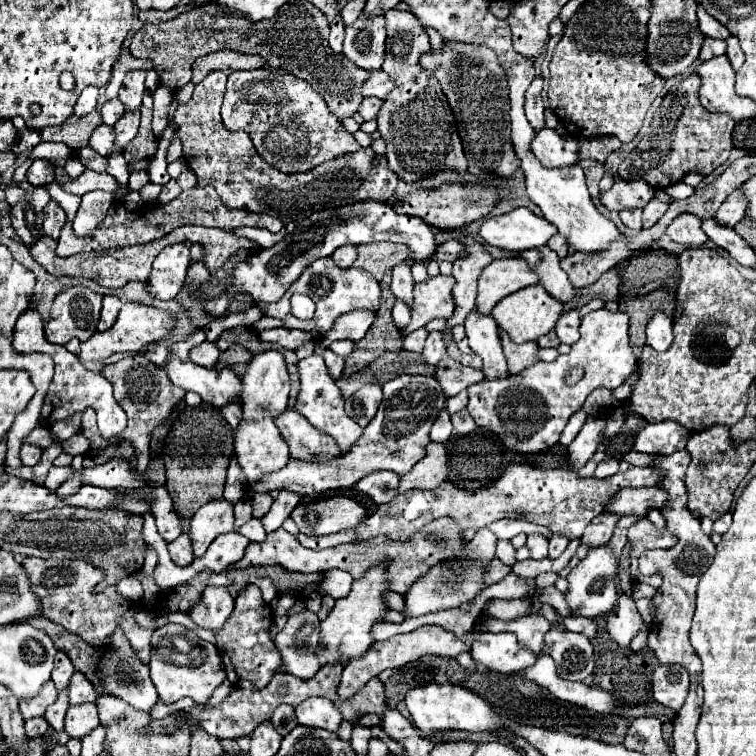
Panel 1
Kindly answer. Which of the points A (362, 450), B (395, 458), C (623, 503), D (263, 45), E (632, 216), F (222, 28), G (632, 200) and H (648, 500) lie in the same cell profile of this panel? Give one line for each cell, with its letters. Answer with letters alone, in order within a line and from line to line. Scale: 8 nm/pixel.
A B
C H
D F
E
G

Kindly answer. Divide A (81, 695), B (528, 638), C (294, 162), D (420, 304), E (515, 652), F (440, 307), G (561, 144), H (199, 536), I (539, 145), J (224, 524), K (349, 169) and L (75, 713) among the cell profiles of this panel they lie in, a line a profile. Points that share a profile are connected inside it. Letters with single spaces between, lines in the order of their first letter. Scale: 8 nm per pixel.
A
B
C
D F
E
G I
H J
K
L

